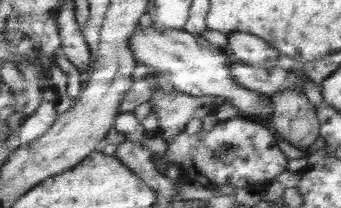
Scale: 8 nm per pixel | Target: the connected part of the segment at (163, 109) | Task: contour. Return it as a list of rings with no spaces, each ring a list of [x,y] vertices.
[[[174,90],[170,94],[159,91],[150,100],[153,112],[159,115],[159,131],[156,136],[169,140],[186,132],[187,124],[193,118],[207,118],[215,114],[217,97],[193,96]]]

